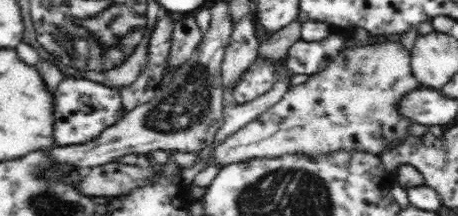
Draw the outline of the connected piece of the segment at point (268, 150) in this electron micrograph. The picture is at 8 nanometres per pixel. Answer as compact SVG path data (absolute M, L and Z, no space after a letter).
M382 42L345 49L324 70L310 75L306 82L290 87L282 100L267 112L216 143L206 162L223 166L290 153L318 156L338 149L366 149L382 154L390 141L396 139L403 142L408 137L407 126L412 122L399 116L396 108L397 100L406 91L419 87L418 81L411 75L410 63L410 53L400 42Z

